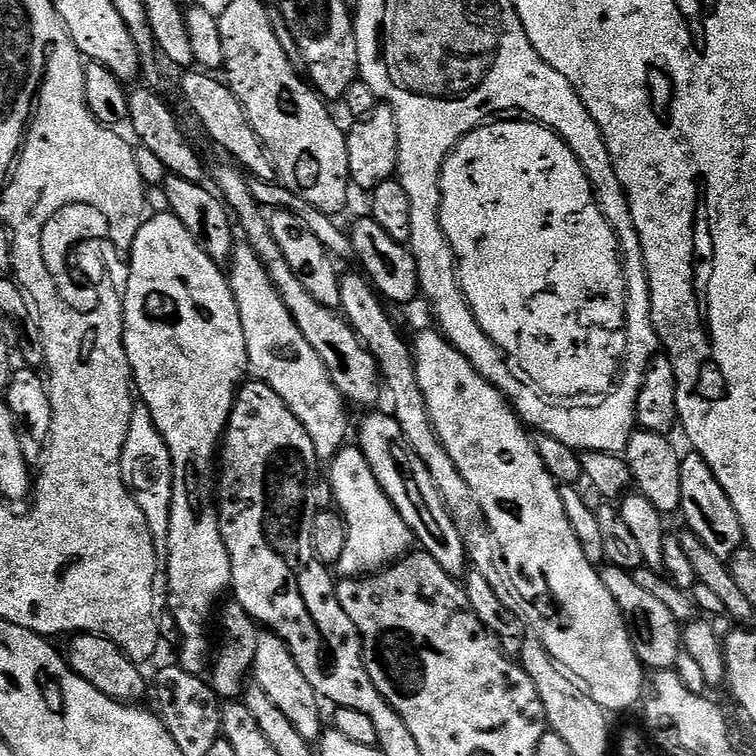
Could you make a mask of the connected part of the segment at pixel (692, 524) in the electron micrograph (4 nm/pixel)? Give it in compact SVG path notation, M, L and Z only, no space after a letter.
M689 451L689 456L685 455L681 459L682 466L682 502L680 503L680 512L686 523L687 531L694 533L698 538L702 538L704 545L708 547L713 554L718 554L718 558L727 561L740 548L745 547L744 531L742 522L738 522L738 514L726 498L726 490L714 478L714 470L702 458L699 452Z

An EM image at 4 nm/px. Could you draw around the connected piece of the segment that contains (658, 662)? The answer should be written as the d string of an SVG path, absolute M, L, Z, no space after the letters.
M611 566L601 567L599 573L606 590L610 590L610 598L614 598L624 621L628 623L628 633L641 665L652 672L675 669L682 651L681 621L670 614L670 609L659 598L654 598L643 586L638 586L632 573Z

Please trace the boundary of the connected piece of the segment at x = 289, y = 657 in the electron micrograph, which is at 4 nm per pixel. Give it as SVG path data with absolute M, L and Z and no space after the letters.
M261 631L251 675L254 677L255 687L261 688L274 707L286 714L286 718L294 726L294 730L298 730L303 740L319 741L326 728L326 716L320 713L322 698L314 690L314 686L306 682L306 674L302 674L302 670L298 670L298 662L294 662L294 654L290 654L286 642L282 642L282 638L278 638L276 633Z

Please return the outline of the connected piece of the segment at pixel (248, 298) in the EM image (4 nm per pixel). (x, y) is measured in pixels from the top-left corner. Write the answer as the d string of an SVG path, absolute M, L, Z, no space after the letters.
M240 242L233 247L230 267L226 275L238 306L238 318L242 318L242 334L246 334L251 379L270 386L270 390L286 402L298 422L302 422L302 430L310 434L317 461L332 461L349 443L349 405L338 386L334 386L322 358L314 352L314 346L310 346L302 330L298 330L298 322L294 322L290 310L286 310L286 302L282 302L266 266L262 266L258 254L254 254L248 243Z

